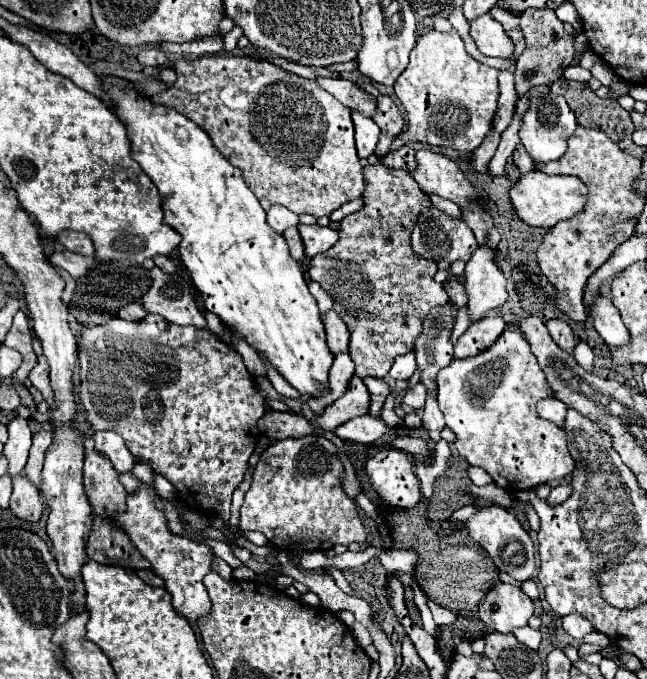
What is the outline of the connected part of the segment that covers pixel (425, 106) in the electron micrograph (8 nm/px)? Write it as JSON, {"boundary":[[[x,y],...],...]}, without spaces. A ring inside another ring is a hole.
{"boundary":[[[456,30],[422,34],[410,54],[410,66],[394,84],[396,98],[402,102],[408,116],[408,130],[412,142],[430,144],[438,150],[452,148],[458,152],[472,152],[482,144],[498,100],[498,70],[474,60],[462,46]]]}

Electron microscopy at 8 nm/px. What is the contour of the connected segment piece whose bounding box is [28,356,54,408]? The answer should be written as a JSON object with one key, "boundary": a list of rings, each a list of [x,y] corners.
{"boundary":[[[38,356],[38,362],[34,366],[34,370],[30,372],[30,382],[36,390],[42,392],[44,396],[44,402],[48,404],[48,408],[54,408],[54,390],[50,386],[50,378],[48,378],[48,364],[46,364],[46,358],[44,356]]]}

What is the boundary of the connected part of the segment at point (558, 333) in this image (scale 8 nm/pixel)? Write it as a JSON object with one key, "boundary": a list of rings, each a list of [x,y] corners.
{"boundary":[[[548,320],[546,326],[548,326],[548,332],[550,332],[552,340],[554,340],[564,352],[572,354],[576,342],[574,342],[572,328],[568,326],[568,322],[564,322],[564,320]]]}

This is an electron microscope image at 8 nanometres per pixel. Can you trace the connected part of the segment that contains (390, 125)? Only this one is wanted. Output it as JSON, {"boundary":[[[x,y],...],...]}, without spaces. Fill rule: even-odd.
{"boundary":[[[378,96],[376,98],[376,114],[374,114],[374,122],[380,126],[380,142],[376,146],[376,156],[382,158],[390,152],[390,146],[394,142],[394,138],[402,132],[404,120],[402,120],[402,112],[396,106],[396,102],[390,96]]]}

